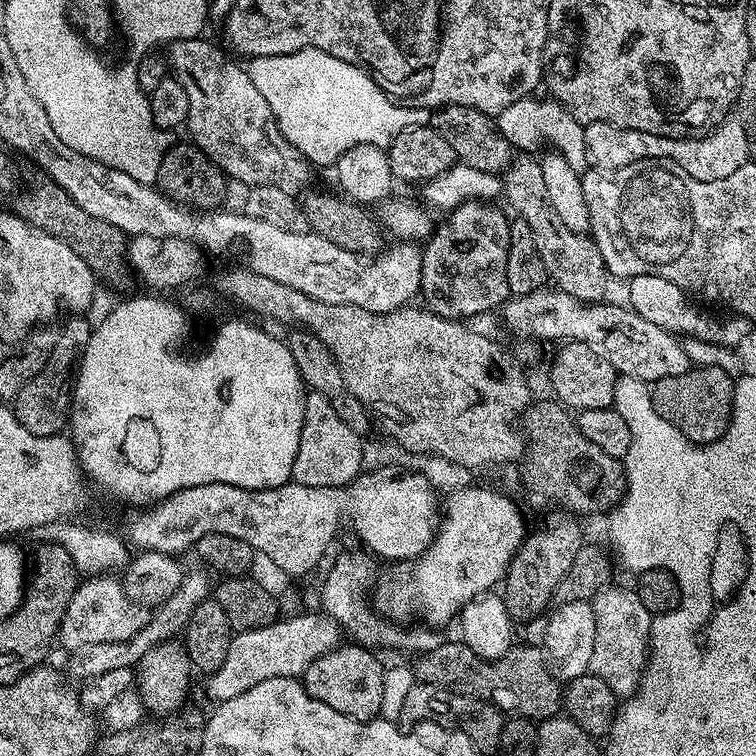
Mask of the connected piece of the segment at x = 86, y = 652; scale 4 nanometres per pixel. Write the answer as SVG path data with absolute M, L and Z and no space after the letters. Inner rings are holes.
M192 570L185 571L178 590L174 590L174 594L163 600L161 604L155 605L154 611L149 615L148 625L142 630L138 630L138 634L134 634L134 638L122 642L102 642L85 648L79 653L78 659L80 659L80 668L84 671L83 675L85 677L97 676L104 674L106 670L118 670L119 668L135 669L147 652L156 648L157 645L163 644L165 640L175 637L188 623L190 614L194 614L197 606L202 601L209 599L209 596L210 584L208 588L207 574L192 572Z

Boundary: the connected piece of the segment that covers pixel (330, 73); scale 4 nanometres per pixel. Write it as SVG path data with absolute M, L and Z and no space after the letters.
M317 48L298 50L294 54L262 56L259 57L258 64L258 83L262 98L270 102L270 110L274 114L280 133L299 149L313 166L335 165L336 159L346 154L346 150L359 144L373 144L387 149L392 140L398 138L398 134L402 134L407 128L419 128L429 123L429 109L405 106L393 100L372 81L372 77L363 67L342 62L342 58L334 58Z

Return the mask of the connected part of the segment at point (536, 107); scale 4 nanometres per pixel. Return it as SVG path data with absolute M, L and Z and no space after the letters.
M529 98L514 102L514 106L506 106L506 110L502 110L498 117L500 125L500 133L512 143L513 149L516 150L532 150L528 148L543 149L547 146L549 149L560 152L570 162L570 167L581 174L589 171L590 165L588 155L586 154L586 134L584 133L584 125L578 123L574 118L574 114L567 112L559 102L551 98L545 100L536 100L537 98Z

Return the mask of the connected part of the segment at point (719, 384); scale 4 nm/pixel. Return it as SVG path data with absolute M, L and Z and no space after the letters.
M718 366L689 367L686 374L674 374L655 381L650 388L654 410L670 422L689 440L708 444L722 438L732 421L732 395L736 385L734 376Z

